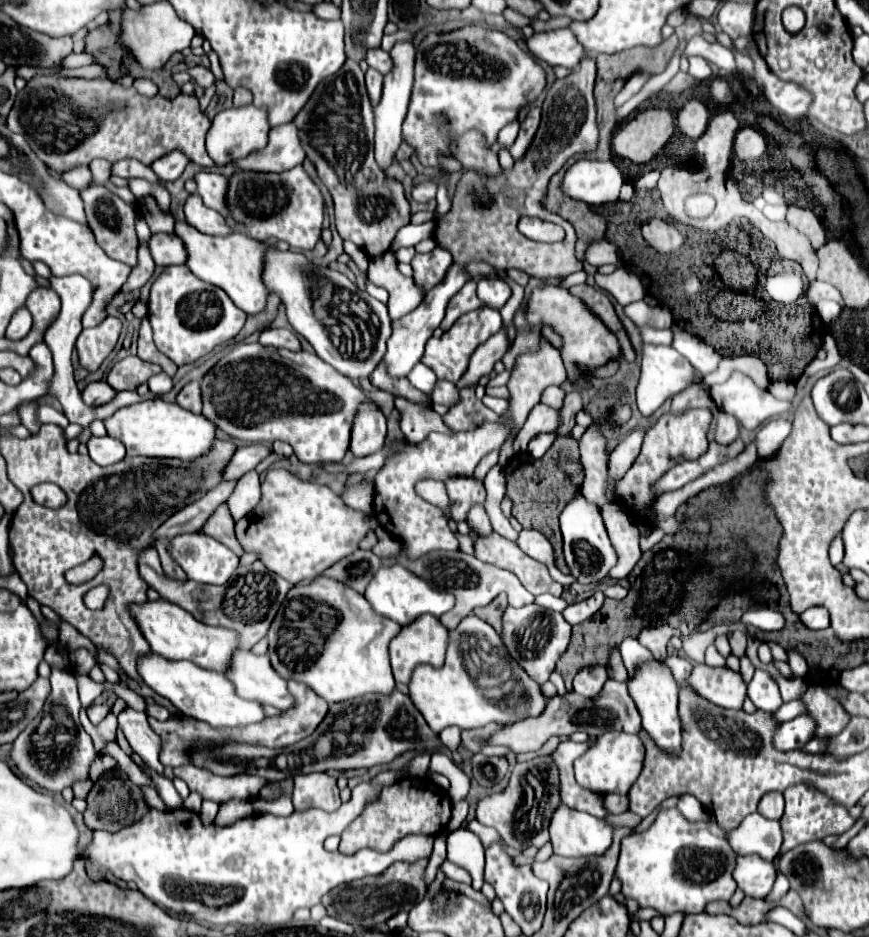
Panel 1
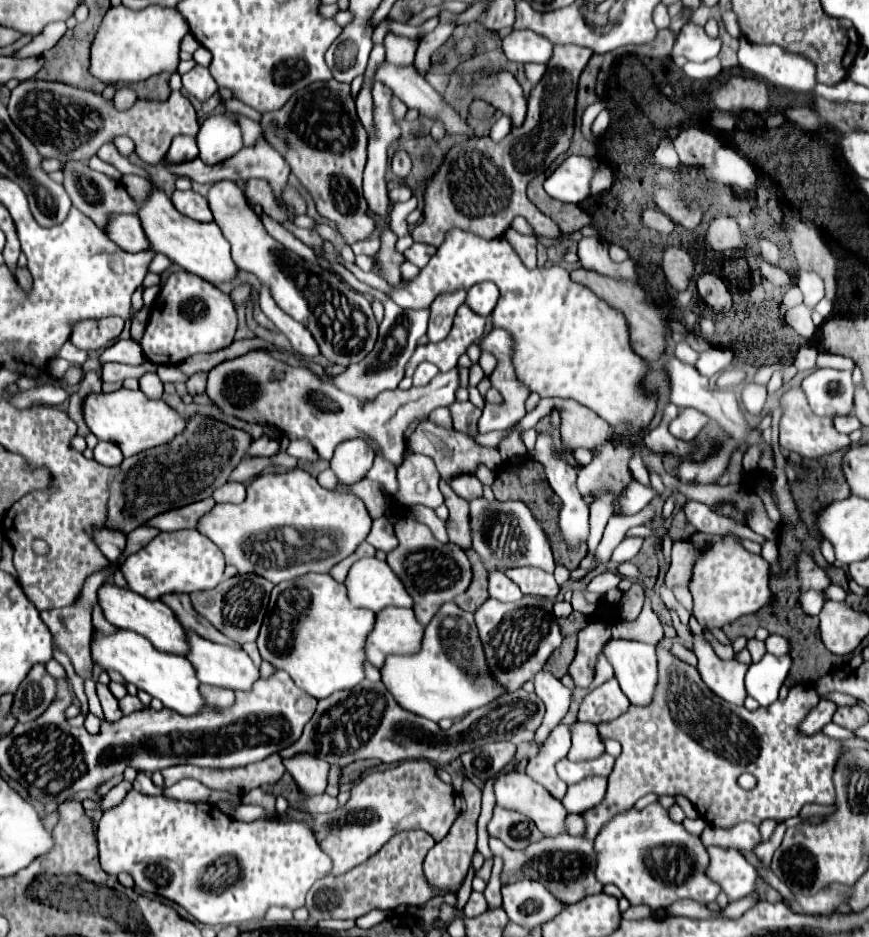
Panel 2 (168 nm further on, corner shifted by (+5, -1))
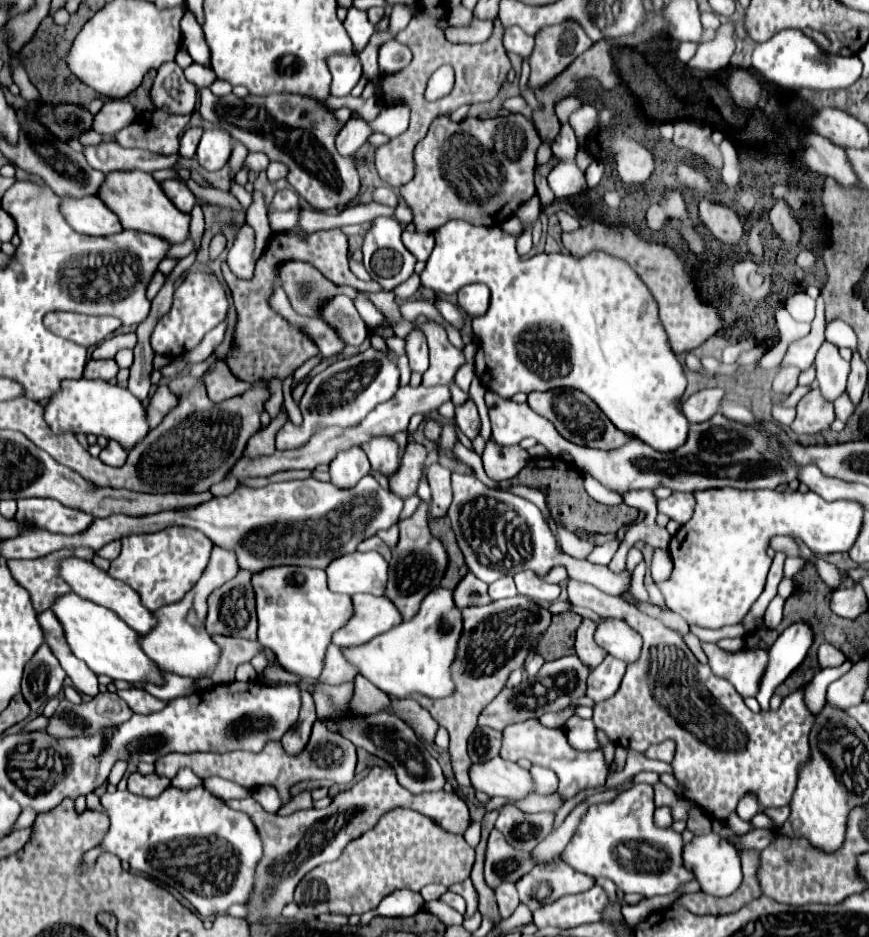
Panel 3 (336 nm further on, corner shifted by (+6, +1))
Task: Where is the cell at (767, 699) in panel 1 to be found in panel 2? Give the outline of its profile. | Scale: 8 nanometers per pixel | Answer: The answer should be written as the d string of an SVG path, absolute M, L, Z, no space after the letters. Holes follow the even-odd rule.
M767 653L759 663L753 663L745 675L745 689L759 705L777 701L779 689L791 667L791 657L775 657Z

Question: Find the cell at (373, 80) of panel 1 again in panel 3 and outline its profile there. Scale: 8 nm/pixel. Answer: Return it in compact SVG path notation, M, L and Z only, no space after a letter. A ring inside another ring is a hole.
M350 119L346 127L340 131L340 135L336 137L336 149L340 155L352 155L360 145L368 141L370 135L372 129L364 119Z

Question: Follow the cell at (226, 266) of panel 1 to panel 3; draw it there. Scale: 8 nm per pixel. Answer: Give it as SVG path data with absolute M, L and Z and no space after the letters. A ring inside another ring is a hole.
M132 169L128 173L108 173L96 197L100 197L112 209L112 213L116 213L116 217L120 217L124 229L152 233L170 241L172 245L182 243L190 233L190 215L178 211L154 181L154 177L144 171Z

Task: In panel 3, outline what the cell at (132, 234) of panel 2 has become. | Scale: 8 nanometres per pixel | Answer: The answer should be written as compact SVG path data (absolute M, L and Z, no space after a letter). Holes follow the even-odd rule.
M60 197L60 211L74 231L94 237L108 237L122 231L118 217L98 197Z

